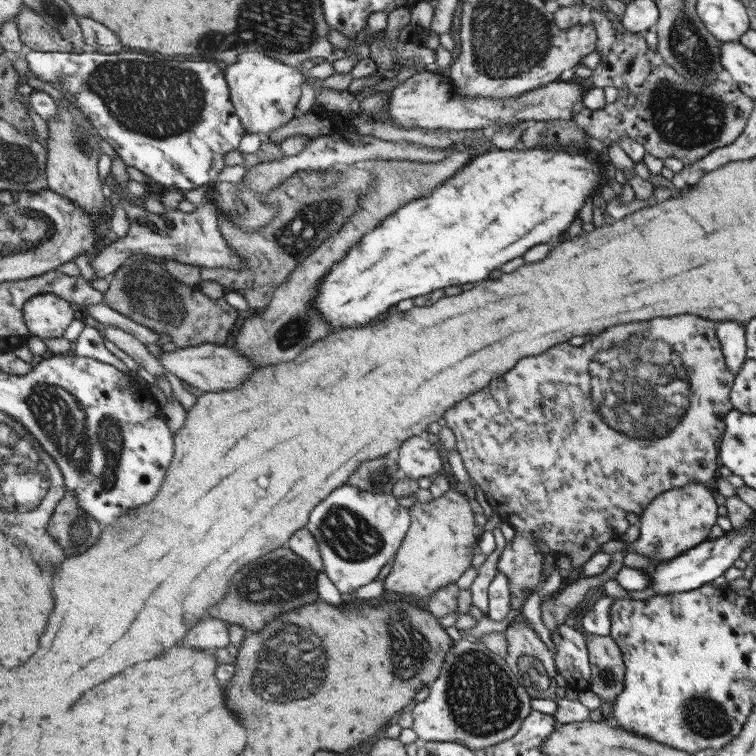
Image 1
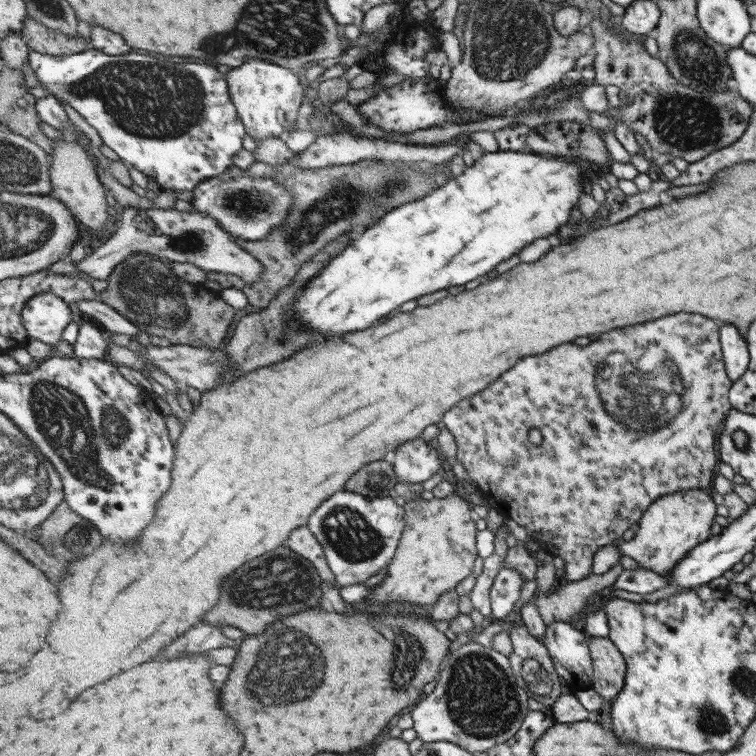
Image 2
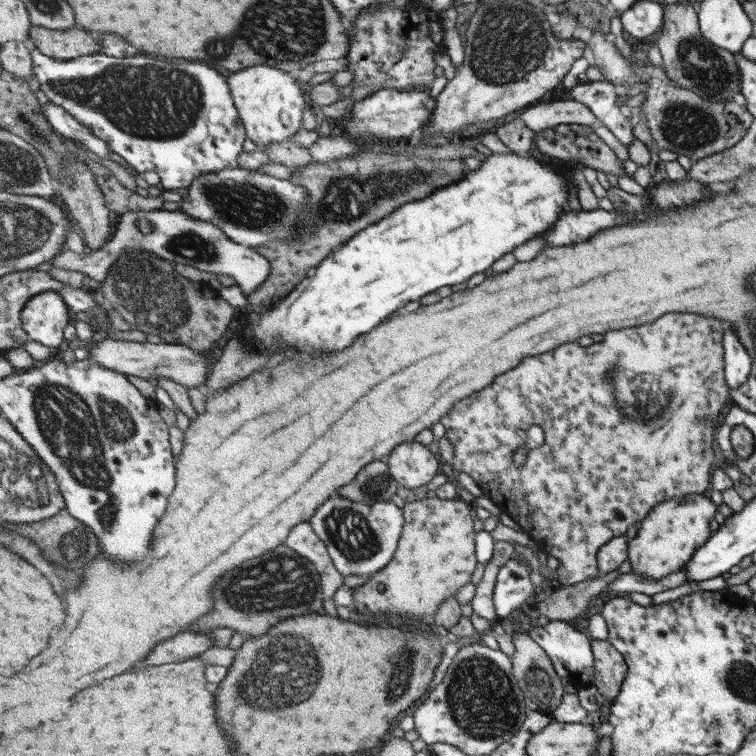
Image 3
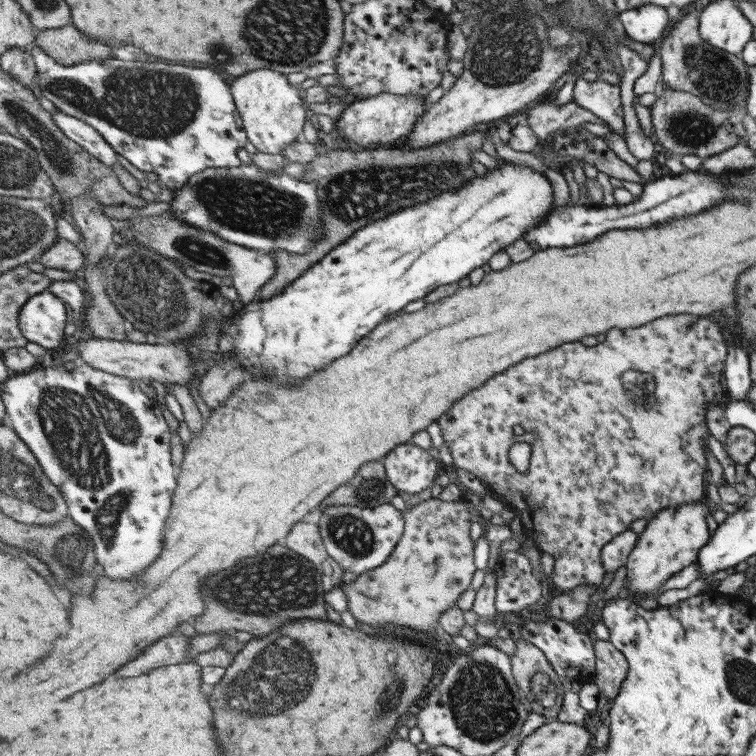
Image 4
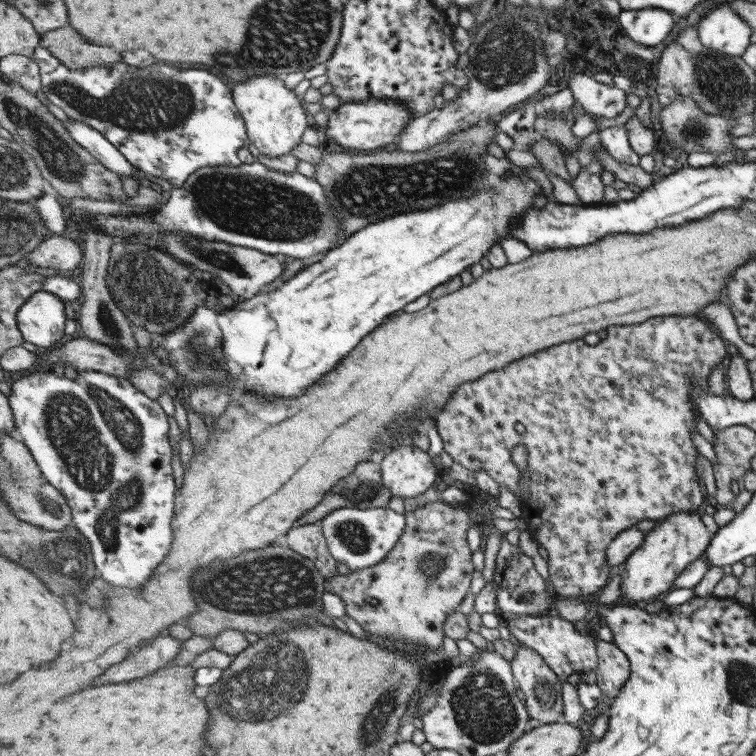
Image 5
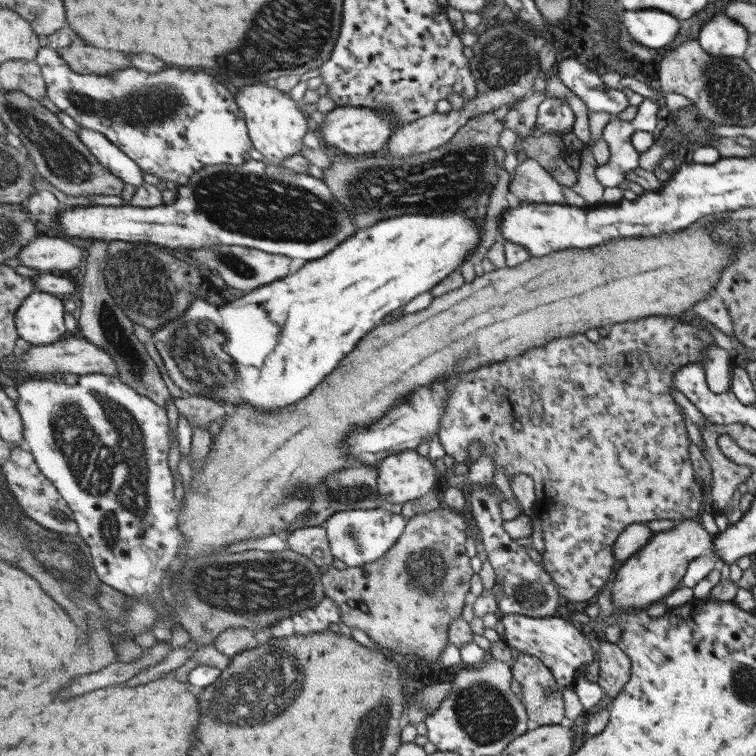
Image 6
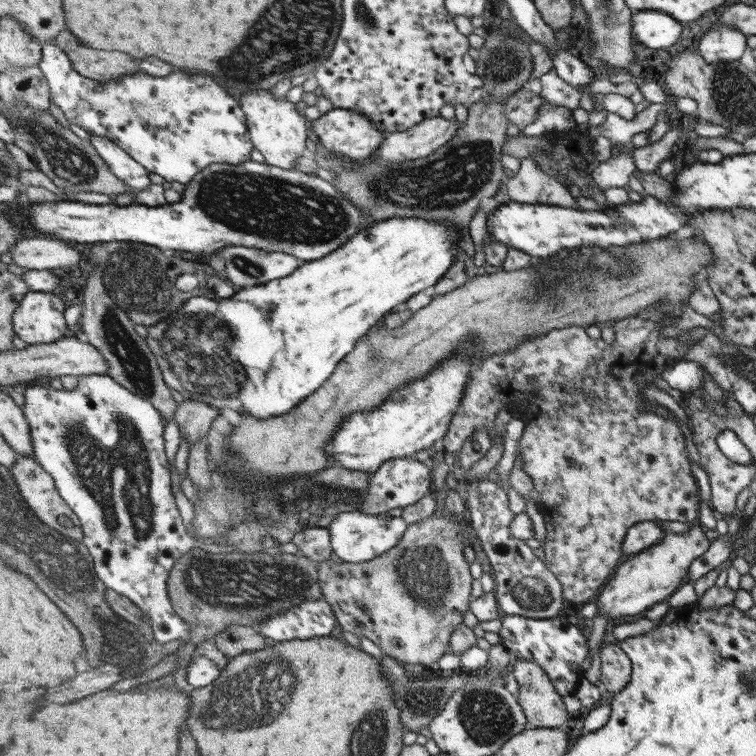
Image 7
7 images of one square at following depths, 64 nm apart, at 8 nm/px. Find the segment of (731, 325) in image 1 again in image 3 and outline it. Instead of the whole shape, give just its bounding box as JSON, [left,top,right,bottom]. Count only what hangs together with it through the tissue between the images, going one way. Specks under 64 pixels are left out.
[723,328,751,390]

